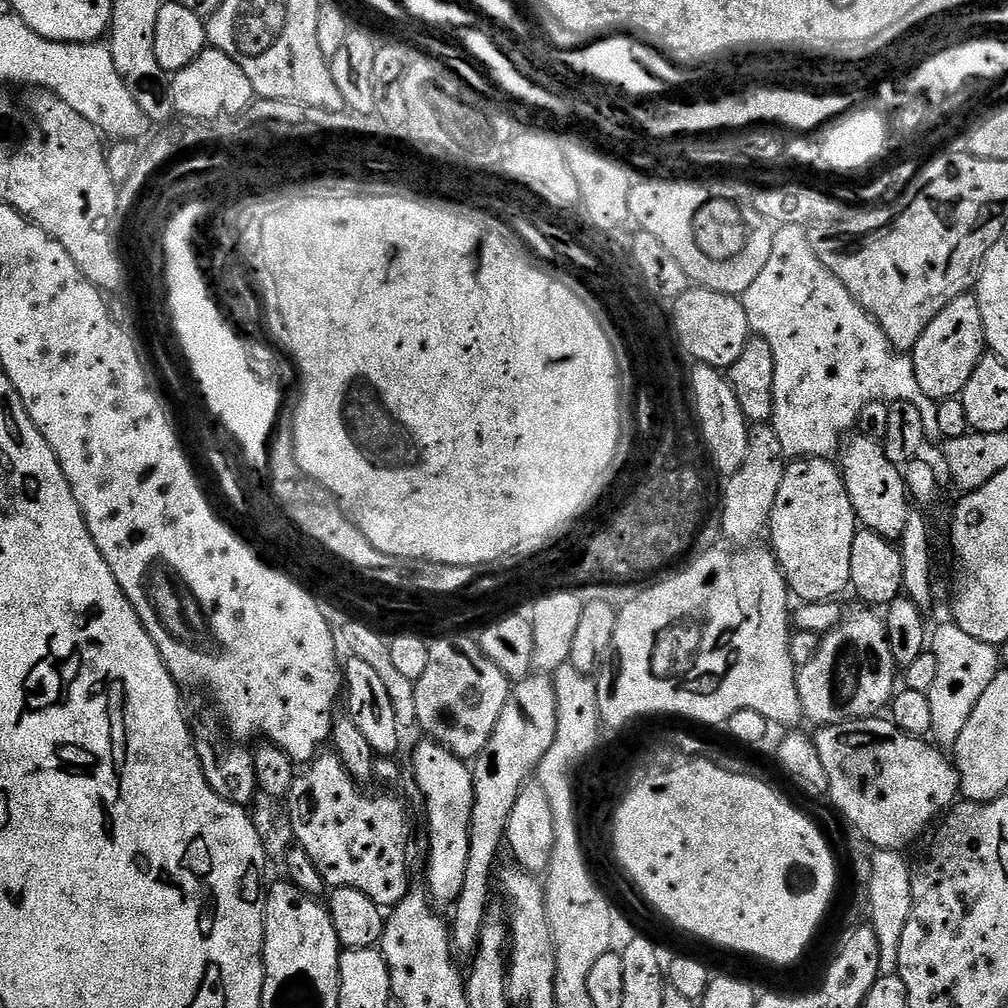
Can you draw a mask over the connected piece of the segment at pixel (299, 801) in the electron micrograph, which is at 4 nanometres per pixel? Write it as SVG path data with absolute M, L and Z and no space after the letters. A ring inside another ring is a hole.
M335 754L317 755L303 770L286 797L295 843L310 854L310 862L318 866L329 889L362 890L381 910L395 908L410 891L408 843L412 828L403 802L392 794L367 796Z

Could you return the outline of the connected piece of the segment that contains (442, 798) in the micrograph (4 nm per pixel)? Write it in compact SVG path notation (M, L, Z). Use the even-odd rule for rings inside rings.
M431 738L421 739L421 744L412 752L412 772L416 775L416 784L420 787L420 792L424 795L424 808L428 811L428 885L426 891L435 907L440 910L448 910L453 907L462 894L462 882L466 882L466 862L470 858L470 826L472 825L472 807L474 806L475 790L472 788L472 768L469 767L461 757L456 756L449 748L444 748Z

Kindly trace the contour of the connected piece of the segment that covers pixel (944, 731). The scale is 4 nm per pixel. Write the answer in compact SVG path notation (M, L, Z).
M954 622L940 625L930 636L930 651L938 661L937 677L928 693L931 710L931 737L937 747L955 747L959 734L973 713L982 693L1001 669L999 651L993 644L981 642L966 634Z

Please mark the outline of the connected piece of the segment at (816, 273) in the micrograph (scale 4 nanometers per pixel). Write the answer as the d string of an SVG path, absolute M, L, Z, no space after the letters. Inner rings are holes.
M786 225L773 231L770 258L766 258L762 274L754 278L750 290L746 290L742 297L749 329L770 342L770 350L774 350L774 414L770 423L778 434L778 442L782 442L785 457L835 457L870 402L886 405L895 400L914 402L914 406L922 410L922 426L926 426L927 439L939 441L938 403L922 394L911 355L896 350L881 330L880 323L820 261L813 241L808 241L804 232L801 225Z

